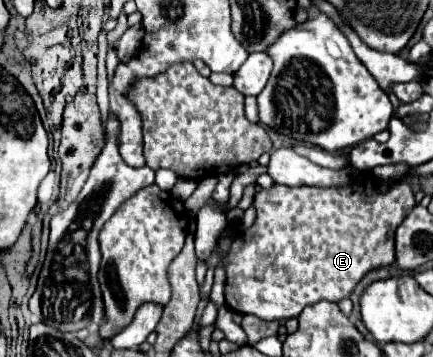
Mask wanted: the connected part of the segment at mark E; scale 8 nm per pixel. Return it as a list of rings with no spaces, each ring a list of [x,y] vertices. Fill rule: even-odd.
[[[363,172],[353,184],[341,188],[287,188],[281,184],[273,184],[267,190],[255,194],[255,224],[245,232],[235,232],[231,226],[233,244],[229,254],[221,260],[213,250],[207,266],[215,268],[219,262],[227,268],[225,282],[225,302],[229,308],[241,314],[255,314],[265,320],[287,320],[299,316],[301,310],[319,300],[339,302],[341,298],[349,298],[353,288],[361,282],[361,278],[379,268],[389,266],[395,260],[395,228],[403,222],[403,218],[417,204],[411,184],[407,180],[395,182],[389,192],[377,192],[377,180],[373,174]]]

